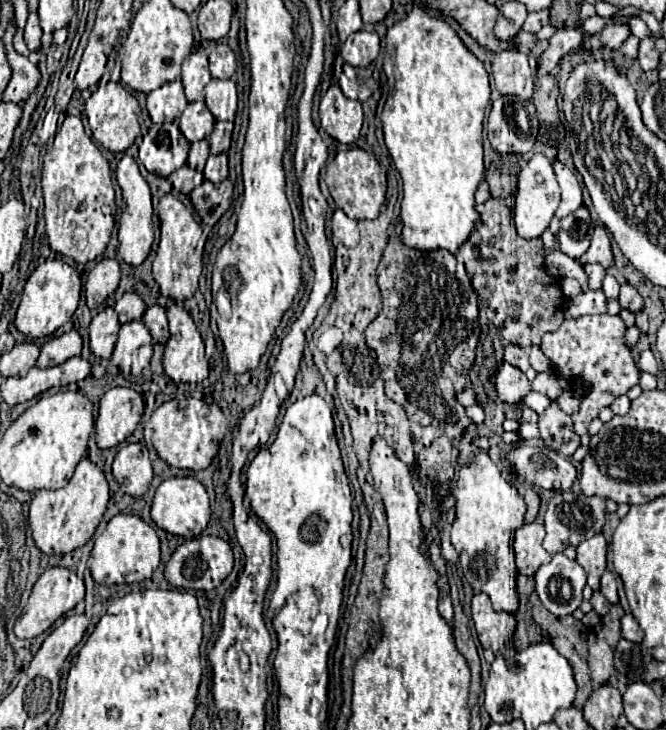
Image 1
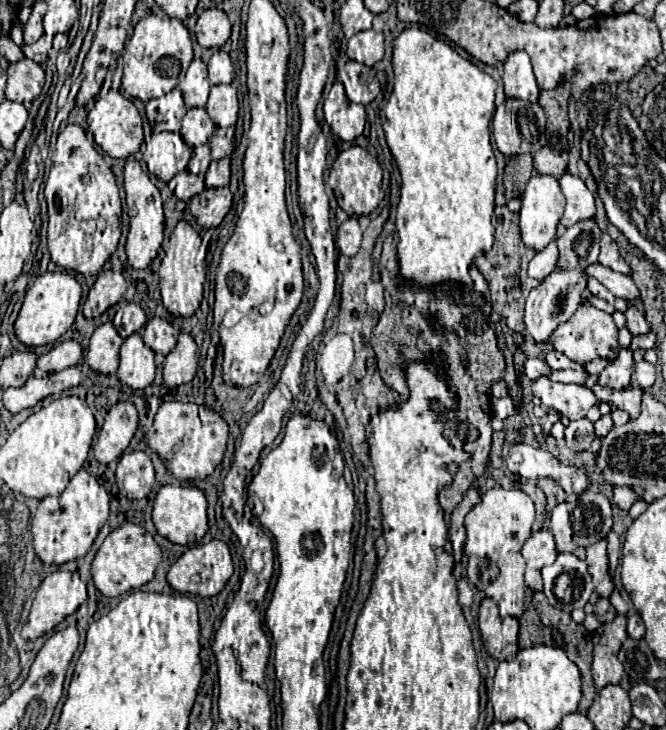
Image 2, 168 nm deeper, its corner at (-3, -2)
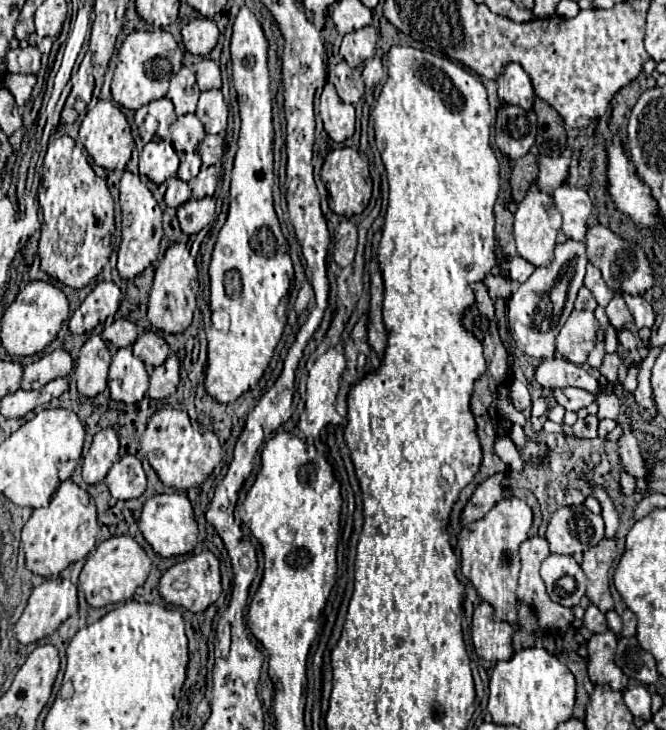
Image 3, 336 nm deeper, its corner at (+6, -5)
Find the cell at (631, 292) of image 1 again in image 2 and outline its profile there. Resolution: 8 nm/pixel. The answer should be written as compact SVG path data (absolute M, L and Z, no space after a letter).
M634 304L628 306L628 310L624 312L624 316L626 316L626 326L628 326L628 330L632 334L648 334L650 332L650 326L648 326L642 310L636 308Z

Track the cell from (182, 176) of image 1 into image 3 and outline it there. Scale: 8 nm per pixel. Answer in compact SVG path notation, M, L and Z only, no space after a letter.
M173 177L167 181L167 191L165 191L165 203L169 207L179 207L191 197L191 189L187 182L181 181L179 177Z

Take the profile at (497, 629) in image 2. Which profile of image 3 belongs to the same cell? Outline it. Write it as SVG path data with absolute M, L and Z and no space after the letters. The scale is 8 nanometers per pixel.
M481 603L473 613L471 635L475 643L475 651L481 659L490 662L510 659L514 650L512 635L514 628L507 622L493 621L493 607L489 603Z

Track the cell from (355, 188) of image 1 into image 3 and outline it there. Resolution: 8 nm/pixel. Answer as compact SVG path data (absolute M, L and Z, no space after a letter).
M343 147L331 151L321 167L321 179L327 187L329 193L329 207L341 215L341 217L351 217L361 213L369 199L371 199L371 175L369 175L369 165L361 159L361 155L355 149Z

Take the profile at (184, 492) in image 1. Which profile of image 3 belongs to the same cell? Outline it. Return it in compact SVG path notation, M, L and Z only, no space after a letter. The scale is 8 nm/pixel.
M165 493L151 497L141 513L139 529L145 537L145 541L153 547L153 551L161 557L177 557L191 553L197 545L197 523L193 515L193 507L183 493Z

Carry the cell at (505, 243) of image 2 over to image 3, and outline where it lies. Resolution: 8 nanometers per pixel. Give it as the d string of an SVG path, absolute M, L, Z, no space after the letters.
M493 269L493 273L487 275L483 283L489 287L489 295L493 299L509 299L511 297L511 285L513 285L513 281L505 279L499 273L499 269Z

